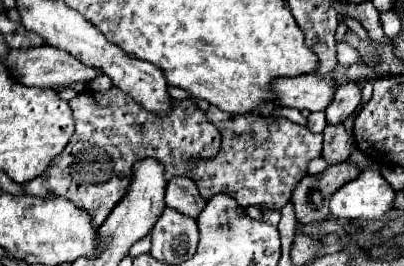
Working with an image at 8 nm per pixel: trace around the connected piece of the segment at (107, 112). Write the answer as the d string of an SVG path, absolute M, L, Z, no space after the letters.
M113 86L103 94L81 92L69 100L69 106L75 120L73 140L65 146L63 154L51 162L51 170L47 170L47 174L23 184L23 188L31 196L63 196L75 202L79 208L87 210L97 228L129 192L135 162L143 158L159 160L165 168L165 180L169 182L175 176L189 174L191 158L207 160L217 156L221 148L219 130L205 118L205 112L197 108L193 98L171 100L169 116L157 116L143 106L137 108L135 100L127 92Z

